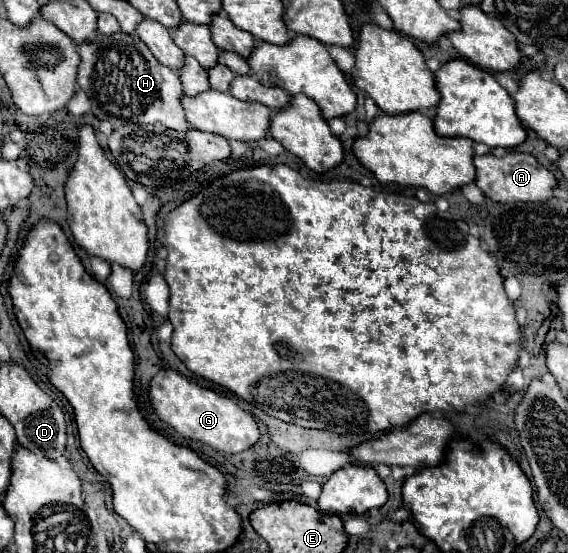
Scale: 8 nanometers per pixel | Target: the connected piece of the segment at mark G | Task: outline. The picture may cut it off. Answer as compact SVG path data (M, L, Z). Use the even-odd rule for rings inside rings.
M161 369L147 385L147 395L153 413L187 439L197 439L223 453L241 453L259 439L259 429L251 413L243 411L231 399L205 389L173 369Z

